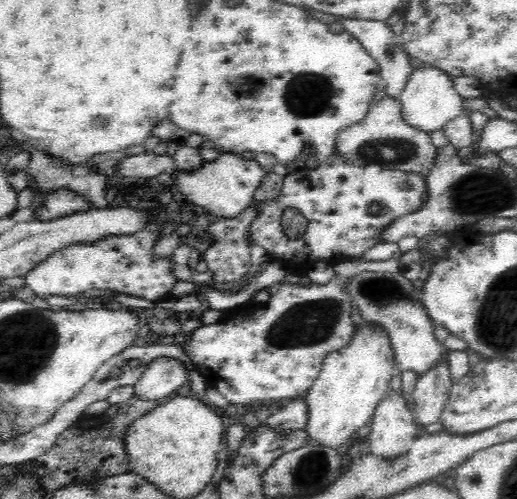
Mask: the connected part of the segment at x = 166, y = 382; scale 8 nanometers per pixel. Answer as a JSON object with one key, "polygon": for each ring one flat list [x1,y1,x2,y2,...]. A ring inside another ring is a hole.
{"polygon":[[159,357,146,366,144,373,133,385,133,397,163,401,171,393,180,389,186,380,188,380,188,370,180,360]]}

